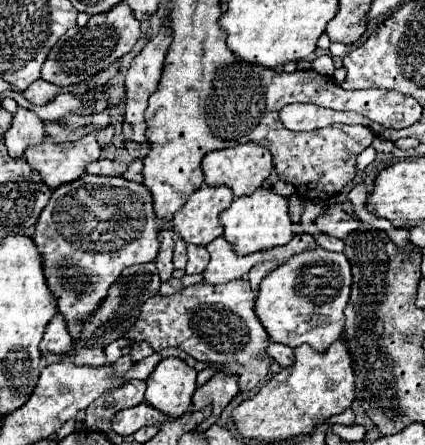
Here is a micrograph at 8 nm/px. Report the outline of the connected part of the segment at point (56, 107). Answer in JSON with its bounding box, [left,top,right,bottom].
[20,93,81,121]

